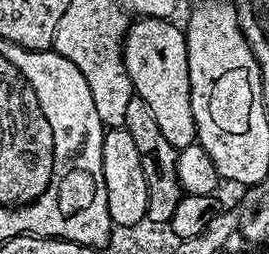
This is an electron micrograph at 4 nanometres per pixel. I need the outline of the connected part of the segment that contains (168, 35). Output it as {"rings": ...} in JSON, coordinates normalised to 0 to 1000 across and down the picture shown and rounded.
{"rings":[[[513,71],[487,91],[461,161],[468,272],[502,366],[550,402],[610,543],[665,591],[725,563],[736,500],[714,449],[706,311],[699,307],[699,197],[691,134],[632,79]]]}

